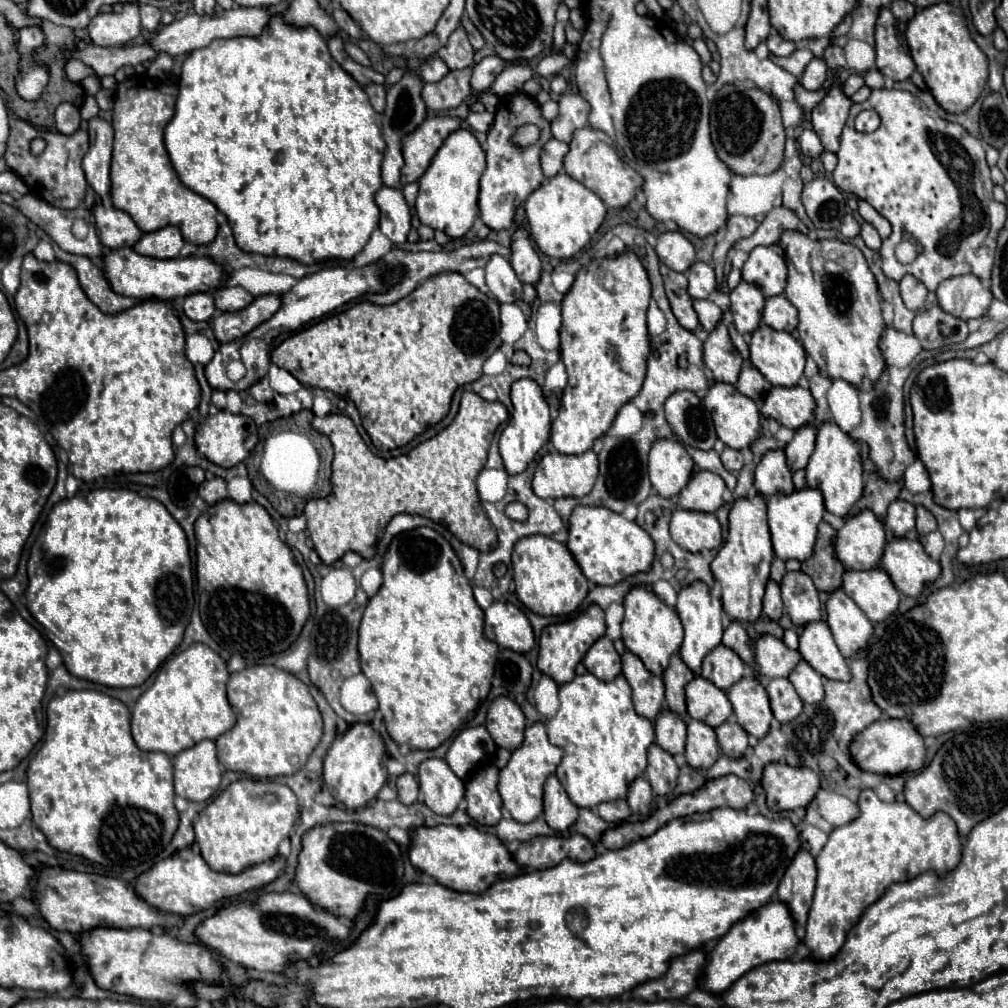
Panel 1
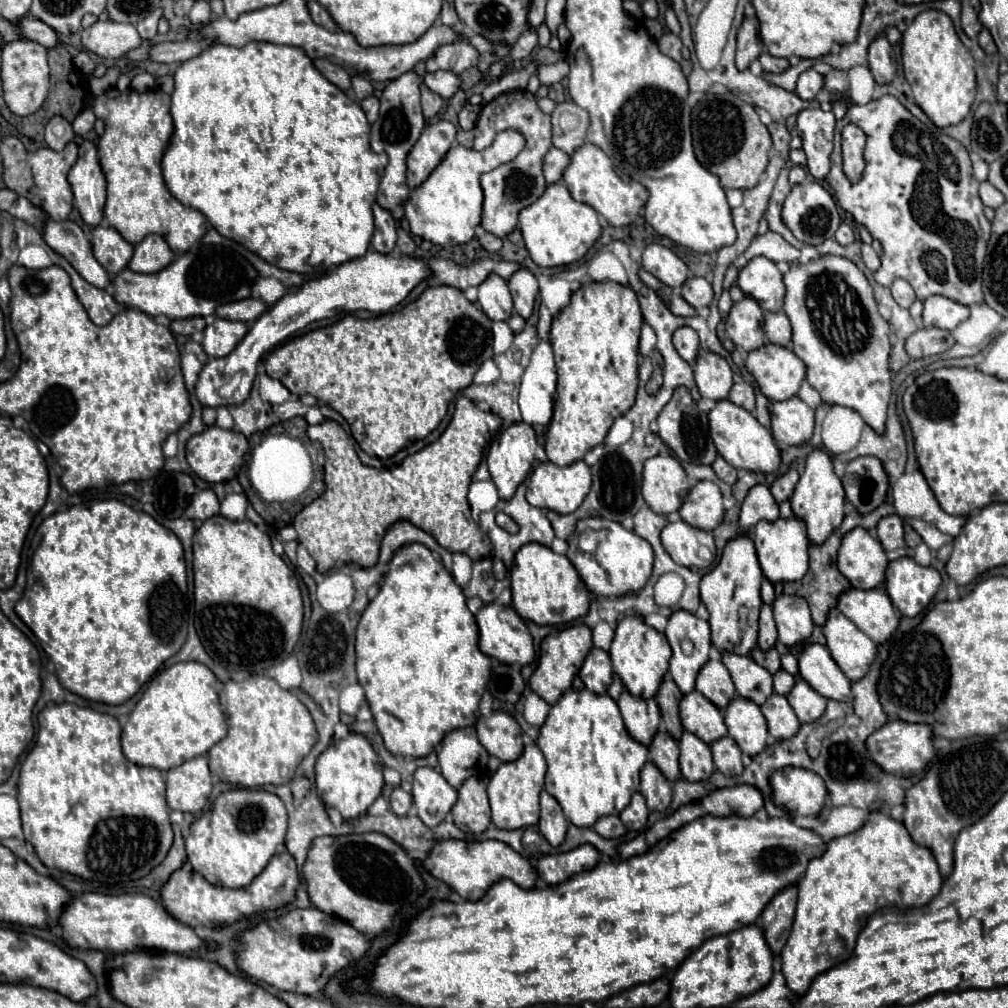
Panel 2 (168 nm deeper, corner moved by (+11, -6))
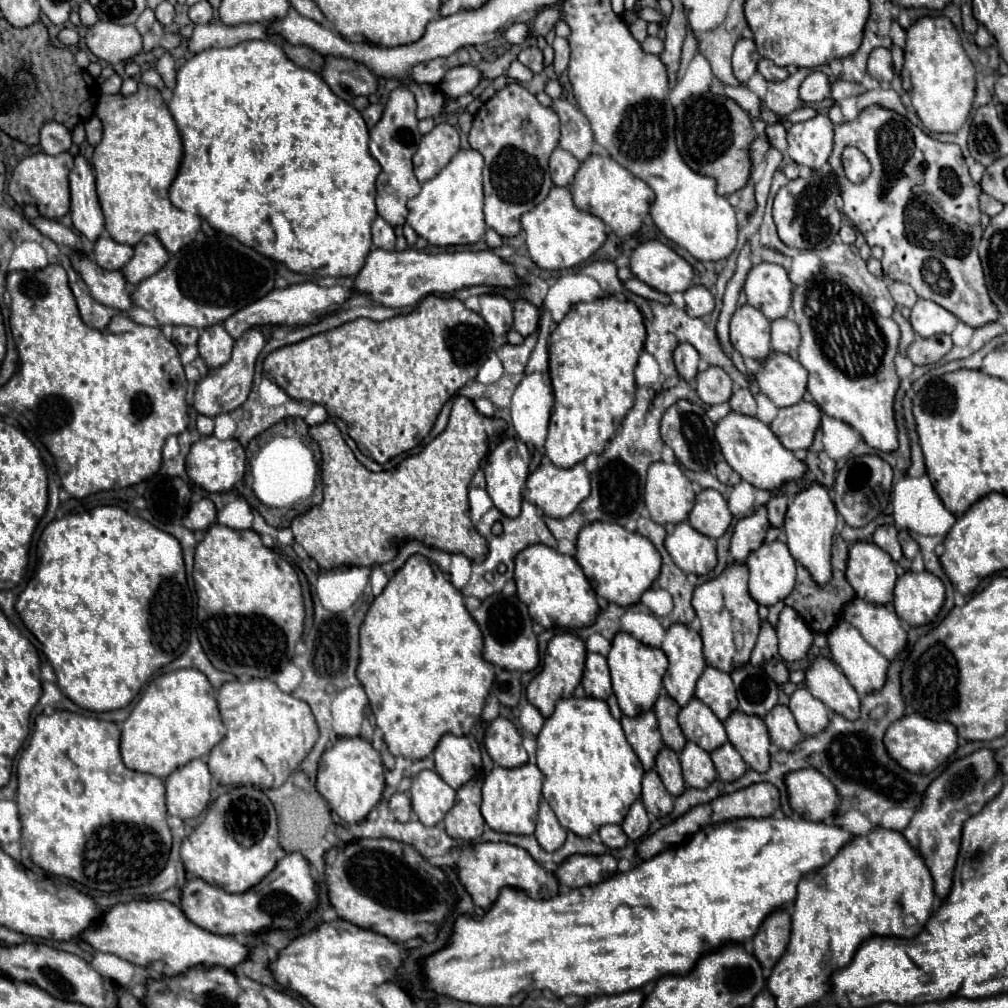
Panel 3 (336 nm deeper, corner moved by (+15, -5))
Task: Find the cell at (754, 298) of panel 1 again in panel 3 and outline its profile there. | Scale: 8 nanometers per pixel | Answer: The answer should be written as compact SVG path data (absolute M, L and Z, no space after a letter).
M751 304L737 308L731 318L731 342L741 356L763 360L771 352L769 320Z

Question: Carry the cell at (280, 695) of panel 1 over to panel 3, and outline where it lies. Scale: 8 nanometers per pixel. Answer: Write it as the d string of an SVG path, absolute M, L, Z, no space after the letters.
M271 680L225 682L217 690L217 704L227 736L209 752L207 766L219 784L279 788L317 740L317 724L311 708L303 700L281 692Z

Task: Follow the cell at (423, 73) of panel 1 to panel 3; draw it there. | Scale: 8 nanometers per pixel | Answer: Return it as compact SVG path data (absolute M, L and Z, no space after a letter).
M457 66L449 70L437 86L447 98L459 98L471 92L481 82L481 72L475 66Z

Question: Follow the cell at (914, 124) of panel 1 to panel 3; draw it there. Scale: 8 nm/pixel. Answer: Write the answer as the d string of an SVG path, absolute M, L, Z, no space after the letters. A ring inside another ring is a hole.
M869 106L859 112L859 116L851 122L843 122L835 126L835 146L829 158L833 174L837 176L843 200L843 212L851 218L855 228L865 236L869 246L883 248L883 276L899 282L907 282L919 298L927 298L937 302L939 306L953 312L959 320L969 326L983 326L987 322L997 320L999 312L989 302L987 286L983 280L983 268L977 254L979 240L983 236L980 224L979 192L981 186L973 182L965 160L961 156L961 148L957 144L939 142L921 128L913 126L905 116L883 108ZM845 146L859 148L867 160L871 162L871 174L861 184L851 184L841 168L841 150Z

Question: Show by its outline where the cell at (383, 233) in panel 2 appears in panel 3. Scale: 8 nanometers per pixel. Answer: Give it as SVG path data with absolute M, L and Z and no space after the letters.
M375 218L373 220L373 246L375 248L383 248L383 250L395 250L395 232L393 226L387 224L383 218Z

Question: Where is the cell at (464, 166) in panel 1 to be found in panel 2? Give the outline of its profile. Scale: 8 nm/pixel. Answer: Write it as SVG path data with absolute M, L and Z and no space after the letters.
M503 131L495 137L493 145L475 151L461 145L449 149L441 165L429 175L429 179L419 185L409 203L405 205L405 217L409 221L411 233L419 235L435 245L461 245L469 243L475 237L475 229L481 223L481 207L483 207L483 189L481 175L493 171L501 163L507 163L517 157L523 149L525 139L519 131Z

